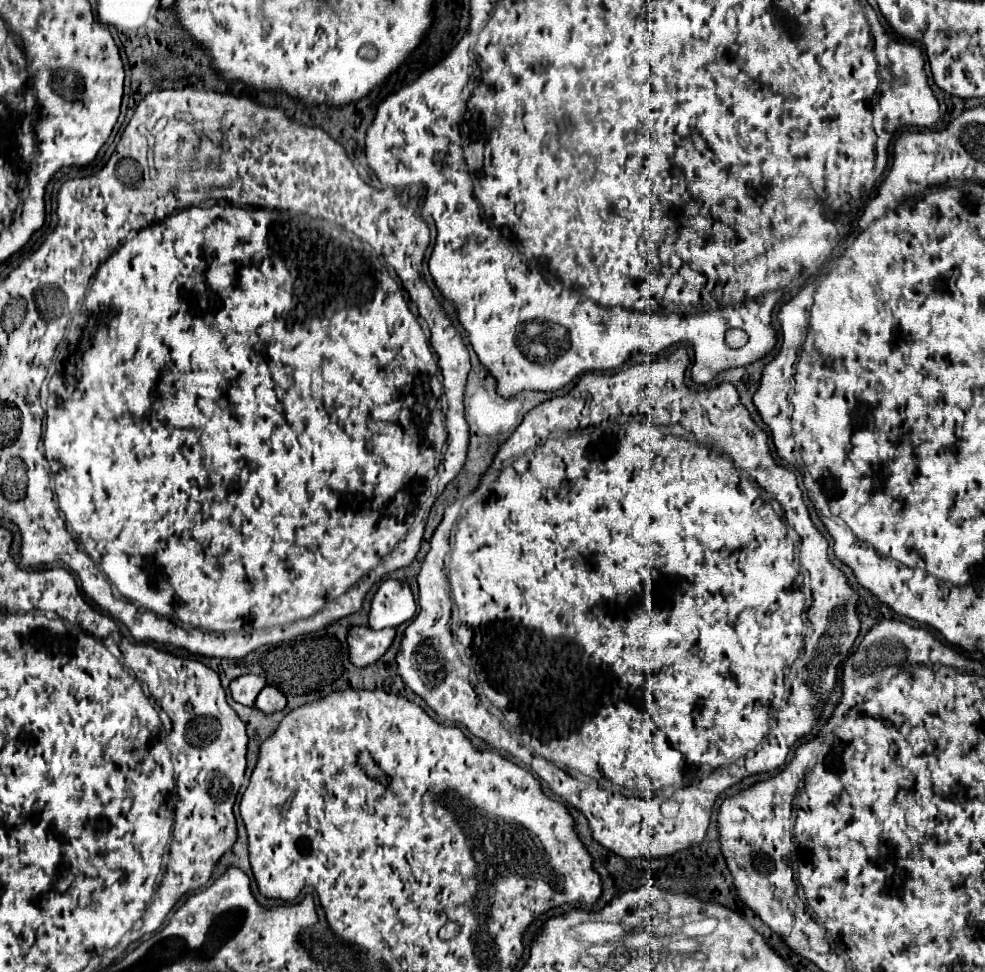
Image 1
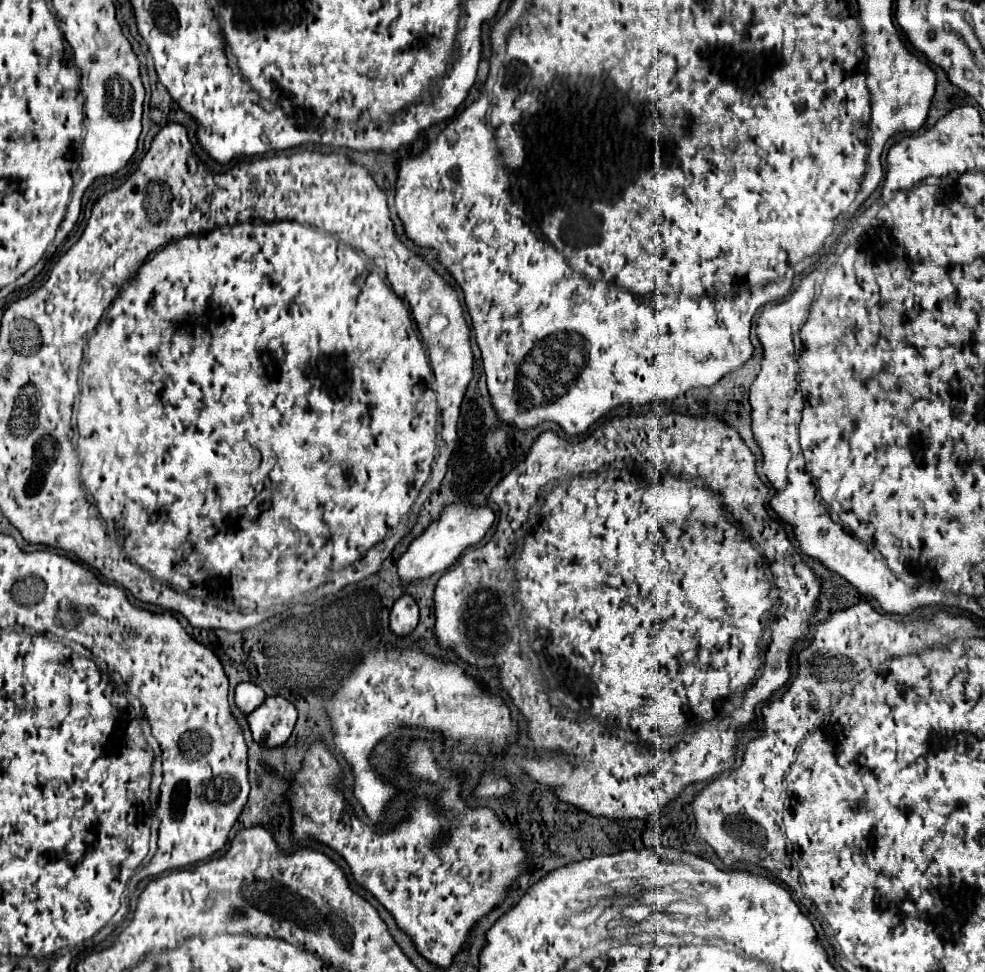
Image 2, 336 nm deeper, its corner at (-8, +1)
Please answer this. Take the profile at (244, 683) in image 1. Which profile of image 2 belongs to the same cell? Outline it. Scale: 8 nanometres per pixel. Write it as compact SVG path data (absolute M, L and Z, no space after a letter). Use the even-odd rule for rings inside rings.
M240 683L236 687L236 705L248 715L254 709L258 709L262 705L262 701L266 699L264 691L260 687L256 687L254 683Z

